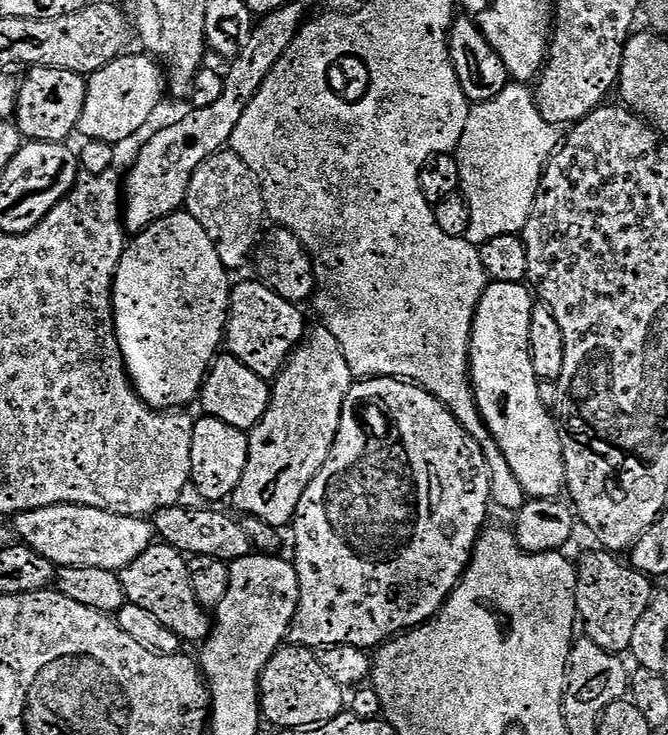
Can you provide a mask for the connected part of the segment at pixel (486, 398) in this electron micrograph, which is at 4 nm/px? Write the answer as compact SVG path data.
M489 283L480 299L472 327L472 342L468 351L468 366L472 377L472 393L480 411L480 417L488 427L489 434L496 439L510 464L510 470L521 478L527 476L557 476L566 474L566 462L562 454L560 429L553 413L544 409L540 401L542 385L534 374L534 362L530 362L530 318L534 307L534 296L524 284L493 284Z

